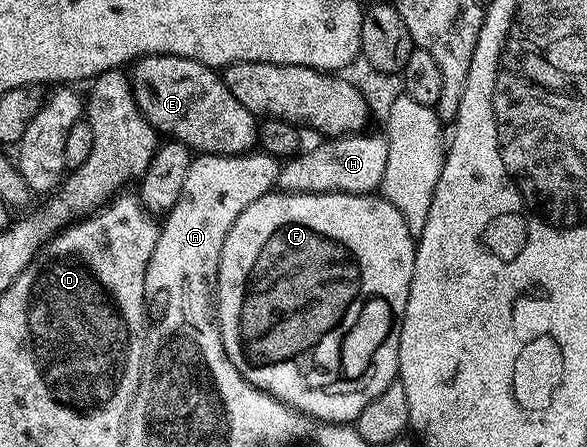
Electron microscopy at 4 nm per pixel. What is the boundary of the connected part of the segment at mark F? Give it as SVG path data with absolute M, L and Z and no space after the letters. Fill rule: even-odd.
M274 190L263 198L251 202L231 226L223 242L223 254L219 258L217 287L215 289L215 311L217 324L221 327L221 341L227 350L227 358L259 390L271 394L277 400L290 404L306 416L326 420L332 424L349 424L363 414L363 406L371 398L379 398L387 386L398 379L399 334L403 314L407 310L407 294L411 286L411 274L415 266L417 246L415 238L408 232L407 222L381 194L347 194L338 192L282 192Z

